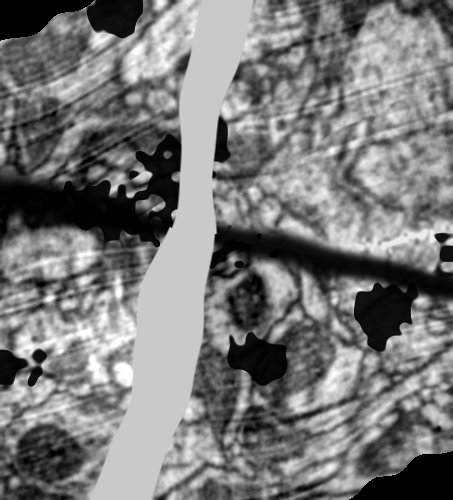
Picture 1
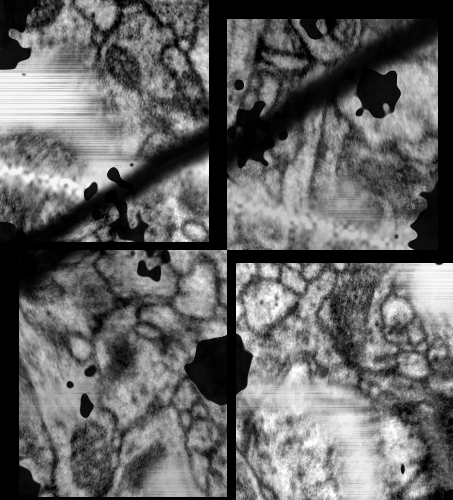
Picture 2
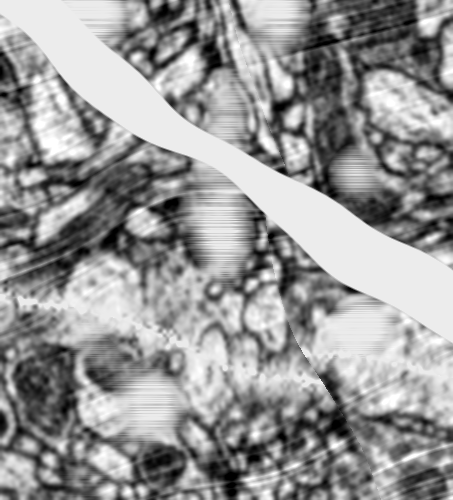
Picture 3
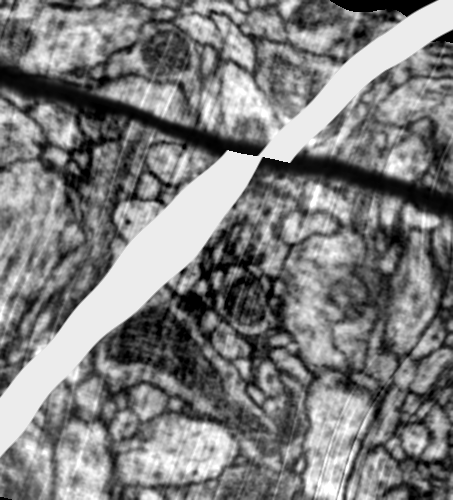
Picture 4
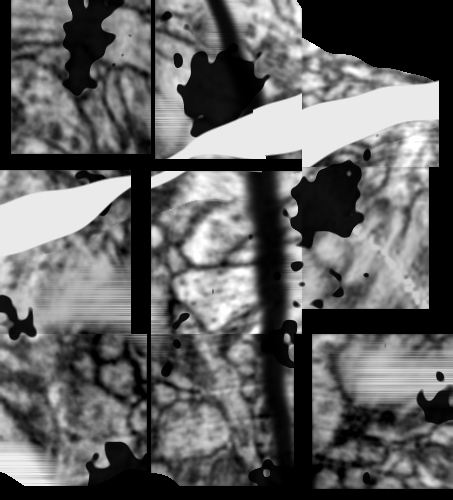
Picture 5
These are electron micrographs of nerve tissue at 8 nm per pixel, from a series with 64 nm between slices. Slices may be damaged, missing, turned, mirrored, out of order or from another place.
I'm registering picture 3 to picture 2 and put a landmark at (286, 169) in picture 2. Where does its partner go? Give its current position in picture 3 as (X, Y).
(259, 131)

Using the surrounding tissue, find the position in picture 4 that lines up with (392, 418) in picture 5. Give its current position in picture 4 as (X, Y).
(433, 376)

